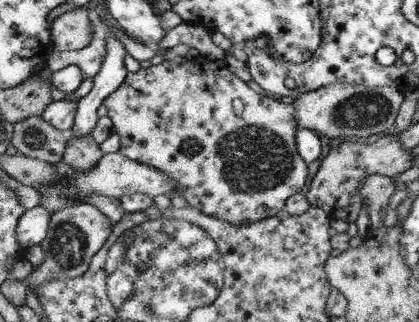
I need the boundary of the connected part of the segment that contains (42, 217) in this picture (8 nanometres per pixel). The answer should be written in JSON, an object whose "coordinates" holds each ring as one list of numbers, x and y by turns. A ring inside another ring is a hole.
{"coordinates":[[42,205,28,209,20,217,17,224,17,238,23,252,28,248,40,246,48,231,50,219,50,213,46,213,46,209]]}

